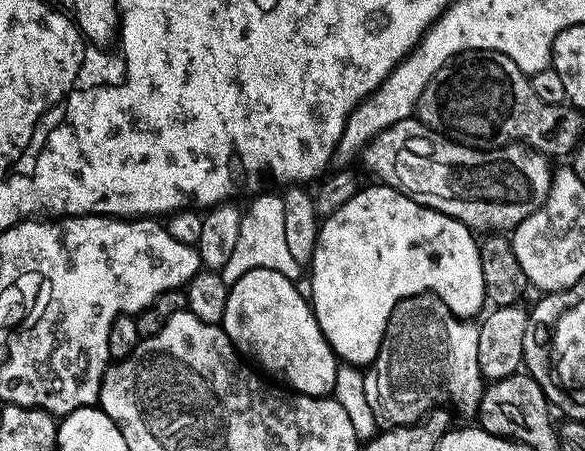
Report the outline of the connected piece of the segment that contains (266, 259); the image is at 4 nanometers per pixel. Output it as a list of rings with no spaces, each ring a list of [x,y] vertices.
[[[260,195],[248,208],[243,208],[238,229],[238,241],[234,244],[234,253],[230,253],[230,261],[226,261],[222,276],[229,285],[236,283],[238,277],[250,273],[250,269],[265,267],[282,273],[293,281],[299,280],[301,264],[290,257],[290,249],[284,244],[286,217],[284,216],[285,200],[276,195]]]

